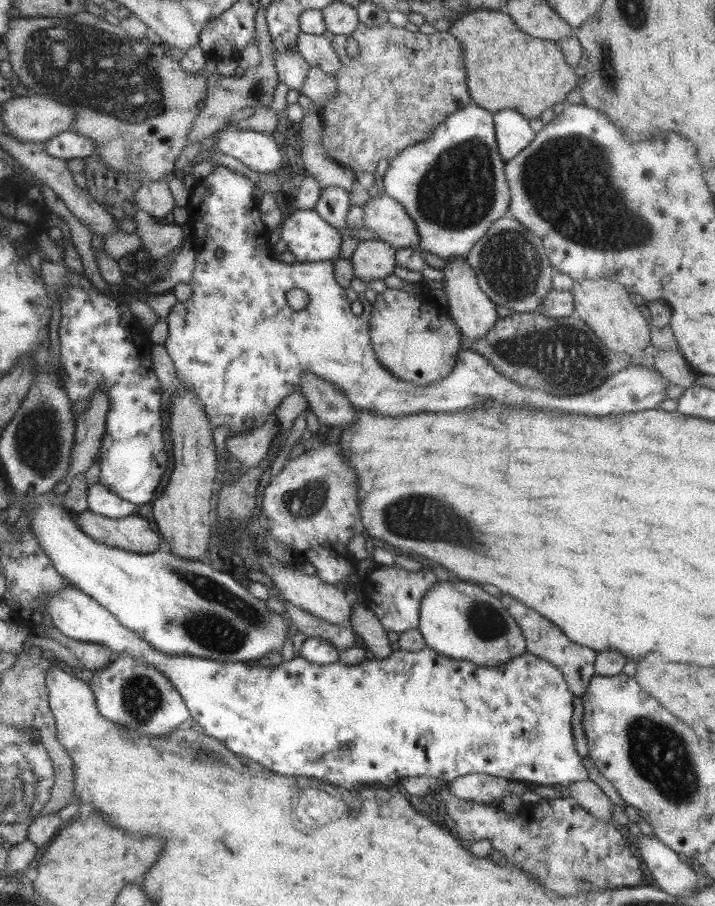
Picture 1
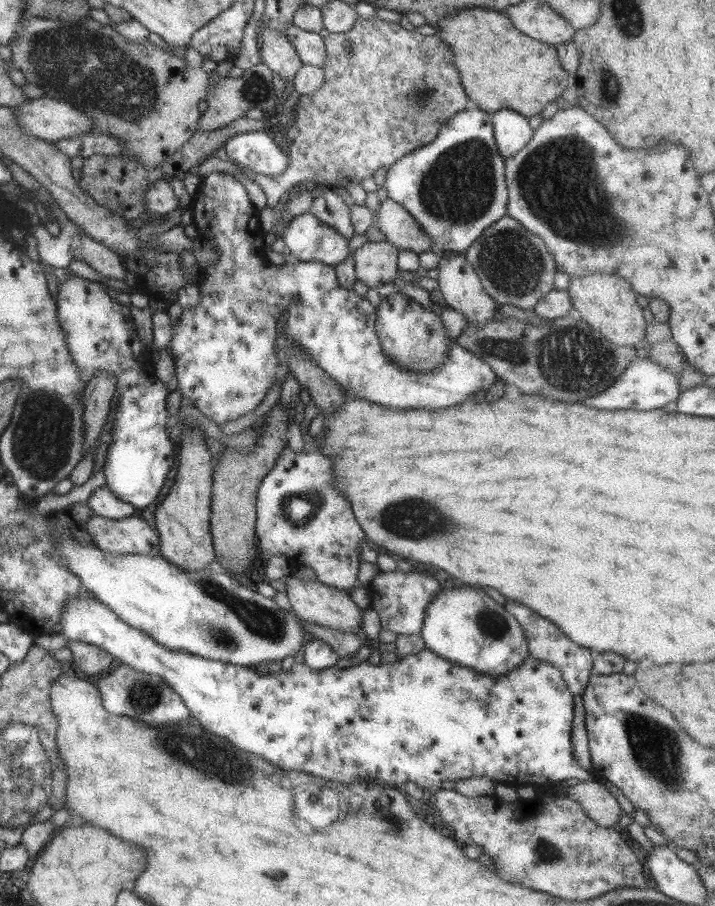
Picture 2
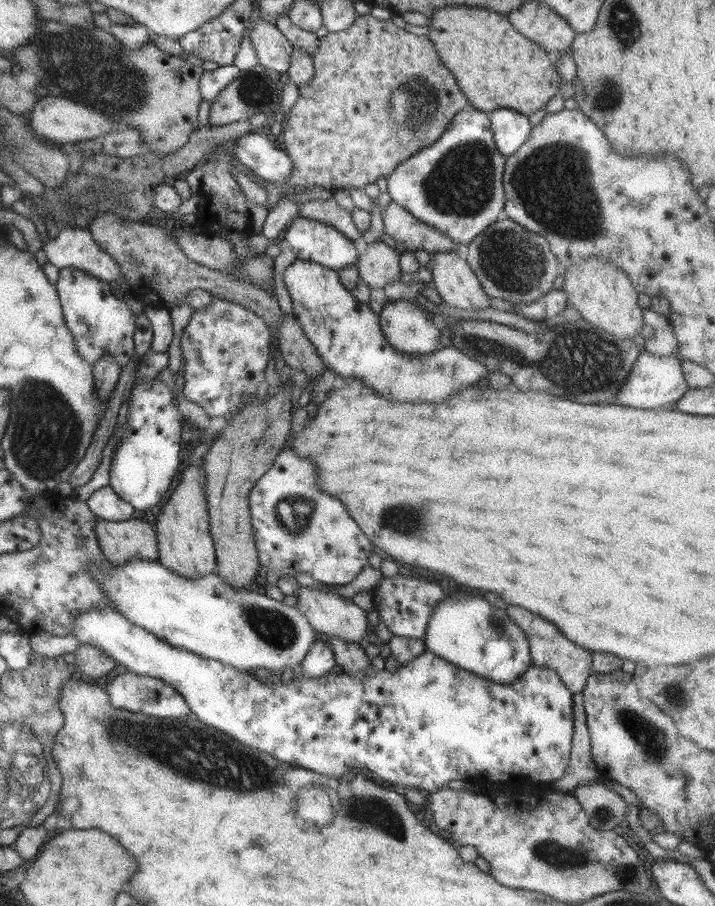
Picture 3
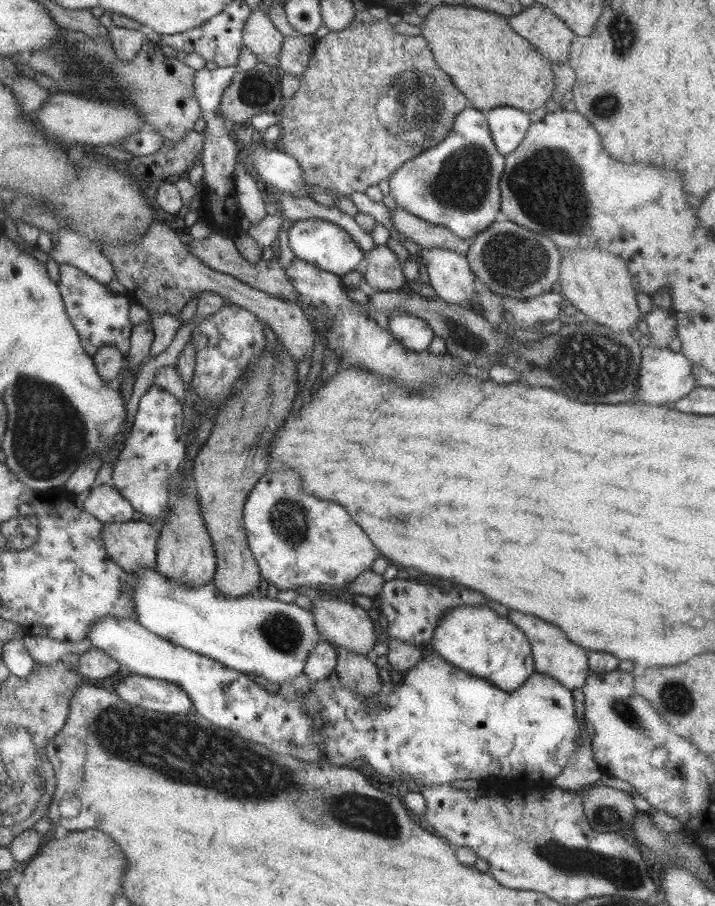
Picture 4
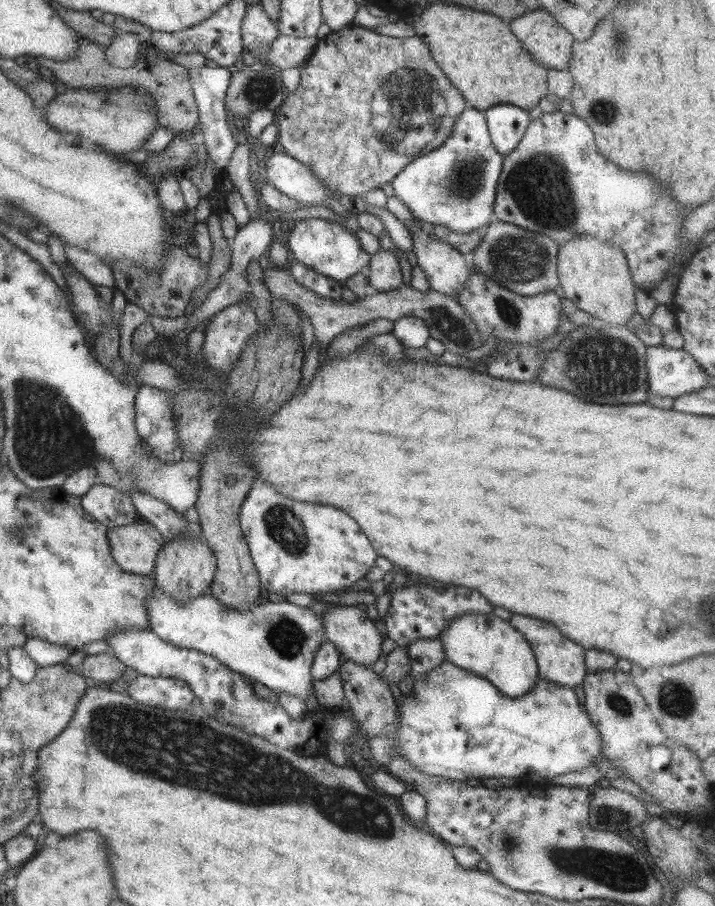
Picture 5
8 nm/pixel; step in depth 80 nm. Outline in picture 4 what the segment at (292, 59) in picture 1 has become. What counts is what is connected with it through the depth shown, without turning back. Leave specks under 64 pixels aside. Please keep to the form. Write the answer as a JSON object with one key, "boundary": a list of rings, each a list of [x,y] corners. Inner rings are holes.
{"boundary":[[[259,9],[250,11],[242,30],[242,46],[245,46],[256,60],[278,72],[278,56],[284,36],[271,24],[267,14]]]}

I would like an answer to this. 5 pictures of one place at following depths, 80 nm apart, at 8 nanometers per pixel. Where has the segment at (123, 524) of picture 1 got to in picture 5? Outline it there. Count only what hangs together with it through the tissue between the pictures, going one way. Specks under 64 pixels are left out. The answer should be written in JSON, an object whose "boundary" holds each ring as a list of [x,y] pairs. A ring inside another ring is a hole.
{"boundary":[[[138,520],[107,529],[106,535],[110,555],[123,572],[133,573],[139,578],[151,575],[157,551],[164,543],[157,529]]]}

